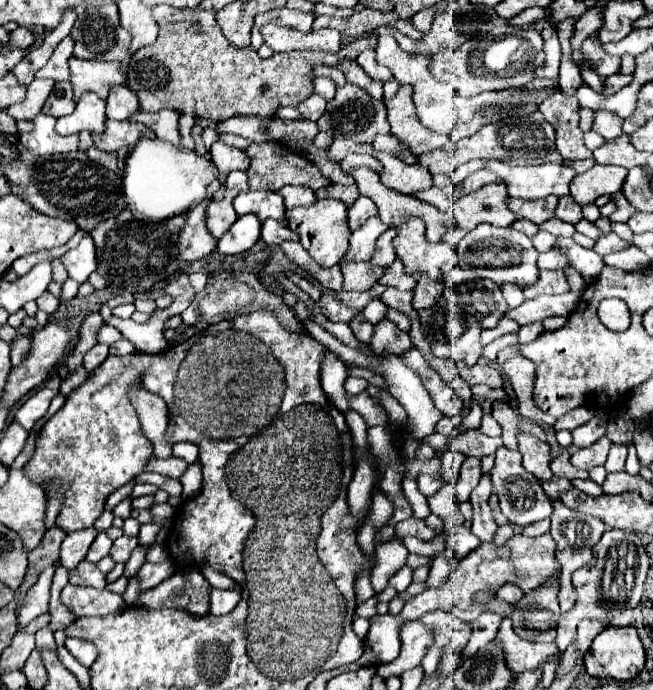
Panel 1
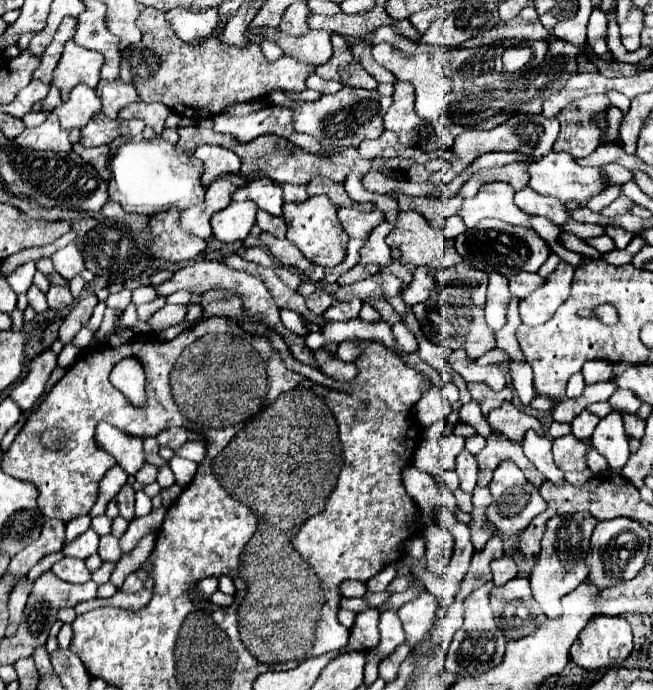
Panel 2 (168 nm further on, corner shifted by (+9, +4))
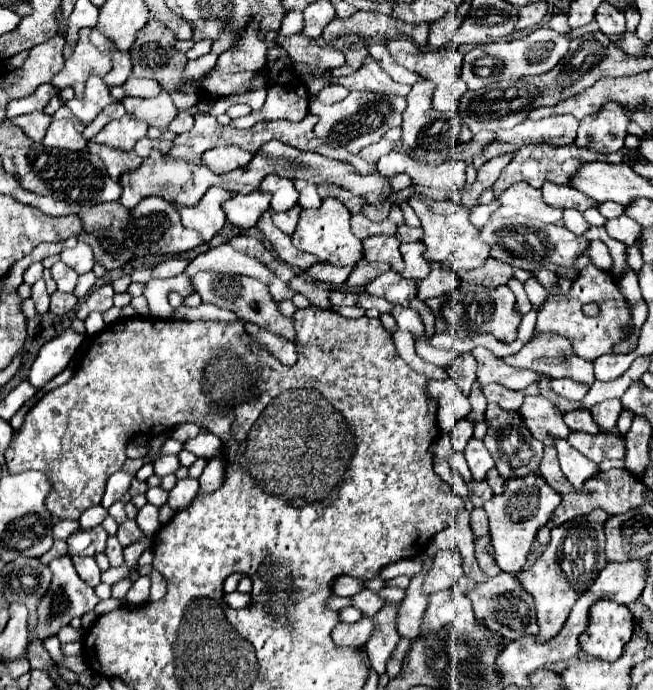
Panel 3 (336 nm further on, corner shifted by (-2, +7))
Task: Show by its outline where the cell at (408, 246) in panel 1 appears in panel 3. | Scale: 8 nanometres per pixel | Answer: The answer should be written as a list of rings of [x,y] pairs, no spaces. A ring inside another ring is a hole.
[[[409,197],[409,205],[421,219],[421,227],[425,231],[421,241],[427,247],[425,259],[429,263],[441,263],[441,265],[445,265],[445,269],[457,271],[457,269],[475,269],[475,267],[483,265],[483,261],[489,257],[489,245],[475,237],[477,229],[469,223],[467,211],[457,211],[451,215],[437,215],[423,201],[419,201],[415,197]]]

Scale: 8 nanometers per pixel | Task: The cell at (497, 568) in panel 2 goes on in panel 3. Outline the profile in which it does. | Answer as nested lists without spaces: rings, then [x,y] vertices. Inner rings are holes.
[[[527,473],[523,477],[509,477],[505,481],[503,495],[493,495],[483,505],[489,517],[489,533],[493,539],[495,559],[505,573],[519,573],[523,569],[537,531],[549,521],[551,513],[557,509],[559,503],[561,497],[545,483],[541,475]]]

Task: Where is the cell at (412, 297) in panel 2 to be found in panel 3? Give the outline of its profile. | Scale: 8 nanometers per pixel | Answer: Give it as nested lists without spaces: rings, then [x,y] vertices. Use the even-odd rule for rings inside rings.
[[[433,263],[431,265],[431,273],[423,281],[419,281],[417,297],[421,301],[431,299],[431,297],[439,297],[439,295],[455,289],[457,283],[459,283],[459,277],[457,277],[455,271],[443,269],[439,263]]]

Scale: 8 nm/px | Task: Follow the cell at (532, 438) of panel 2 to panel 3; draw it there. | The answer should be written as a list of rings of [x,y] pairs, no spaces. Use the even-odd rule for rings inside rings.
[[[557,439],[555,441],[555,449],[557,449],[557,455],[559,455],[561,471],[565,473],[565,477],[569,479],[569,483],[575,489],[581,489],[583,481],[587,481],[589,477],[593,477],[599,471],[599,467],[593,461],[585,459],[565,439]]]

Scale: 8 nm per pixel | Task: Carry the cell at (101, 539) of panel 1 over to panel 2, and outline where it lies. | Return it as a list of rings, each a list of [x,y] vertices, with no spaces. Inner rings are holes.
[[[90,528],[90,530],[86,530],[84,534],[80,534],[78,538],[74,538],[72,542],[68,542],[68,544],[62,548],[62,554],[64,554],[64,556],[72,556],[72,558],[86,560],[88,556],[96,554],[96,550],[98,550],[98,540],[100,540],[100,536]]]

